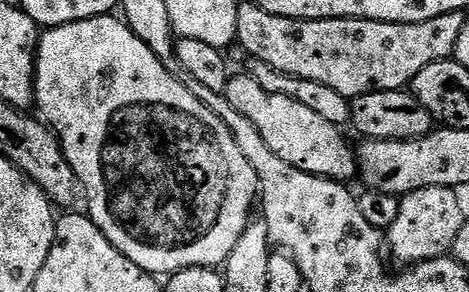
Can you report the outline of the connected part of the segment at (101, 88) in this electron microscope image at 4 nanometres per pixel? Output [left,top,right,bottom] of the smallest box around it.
[35,16,258,276]

